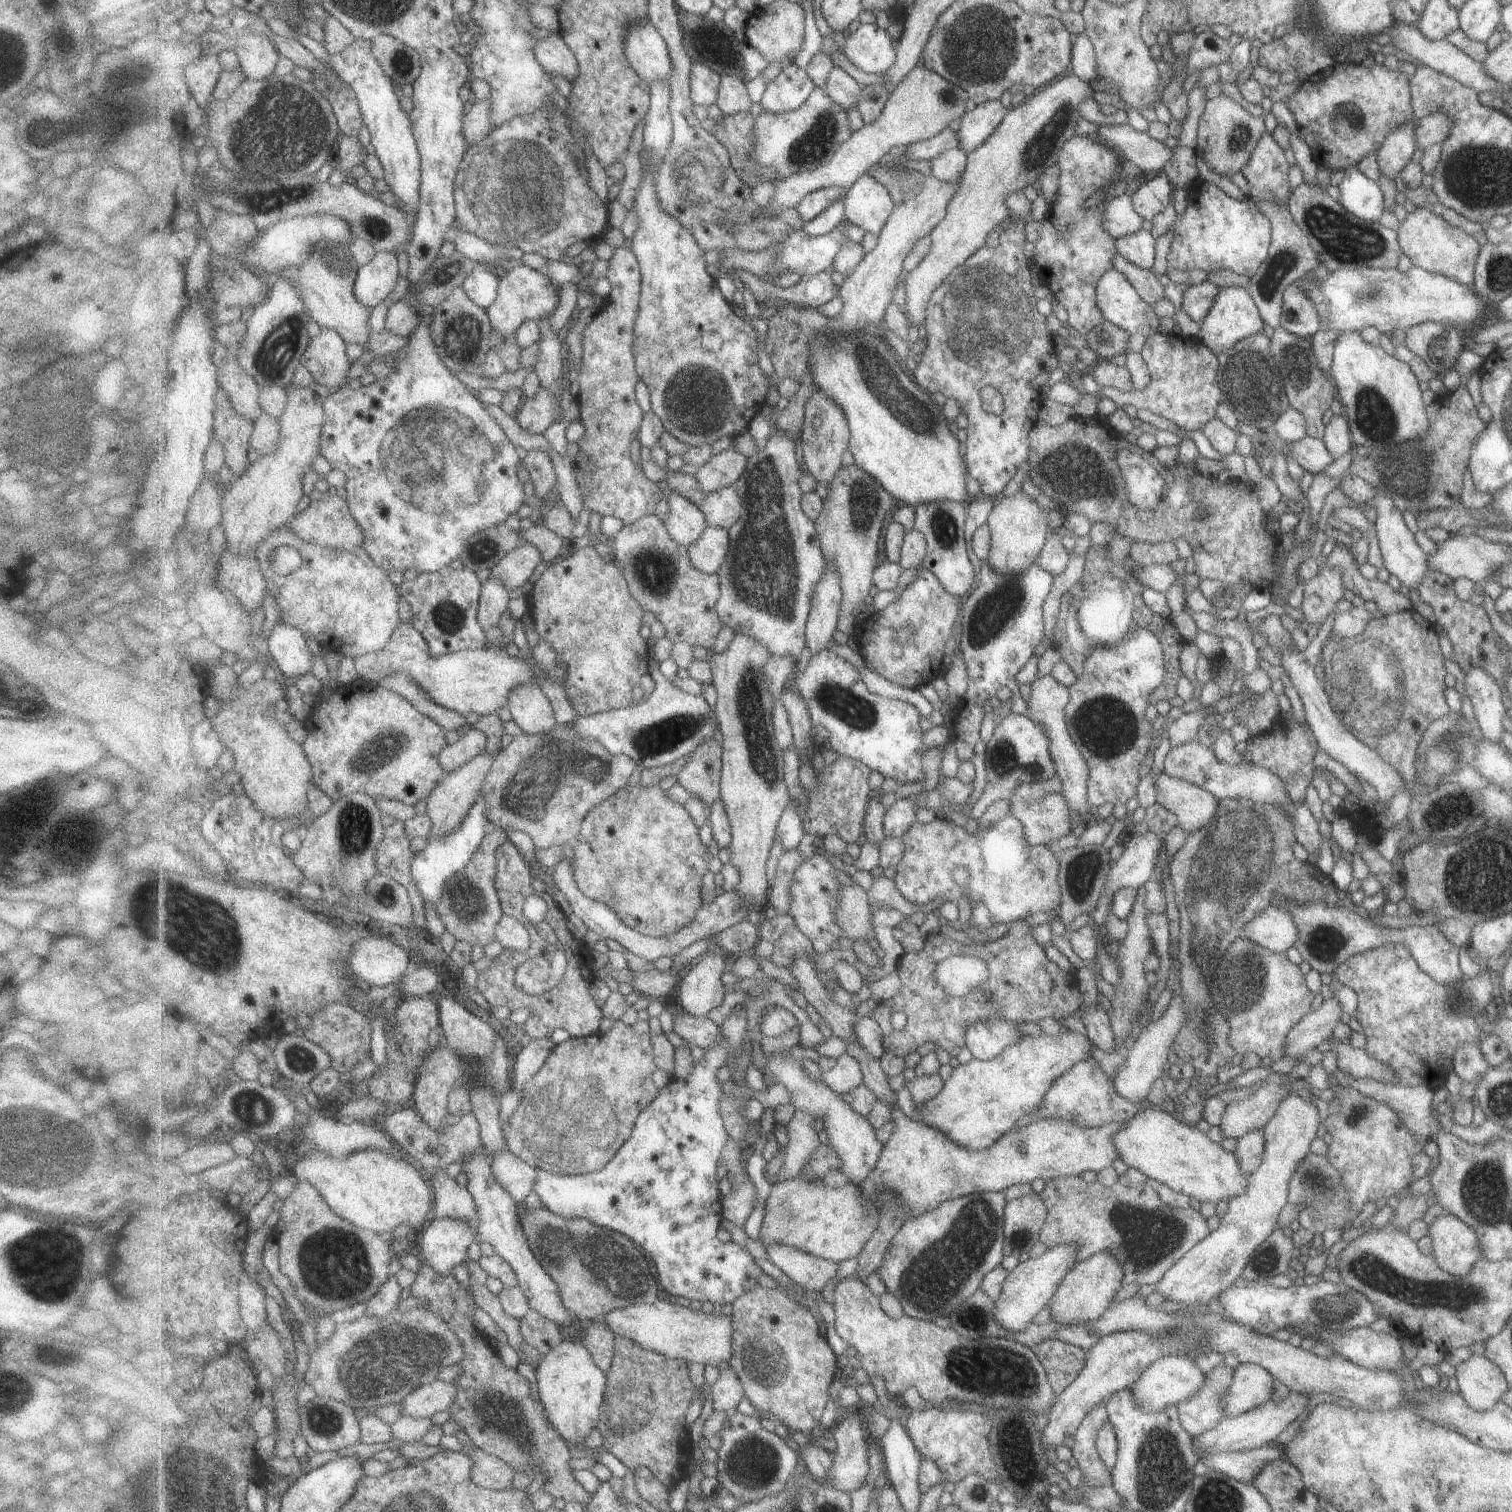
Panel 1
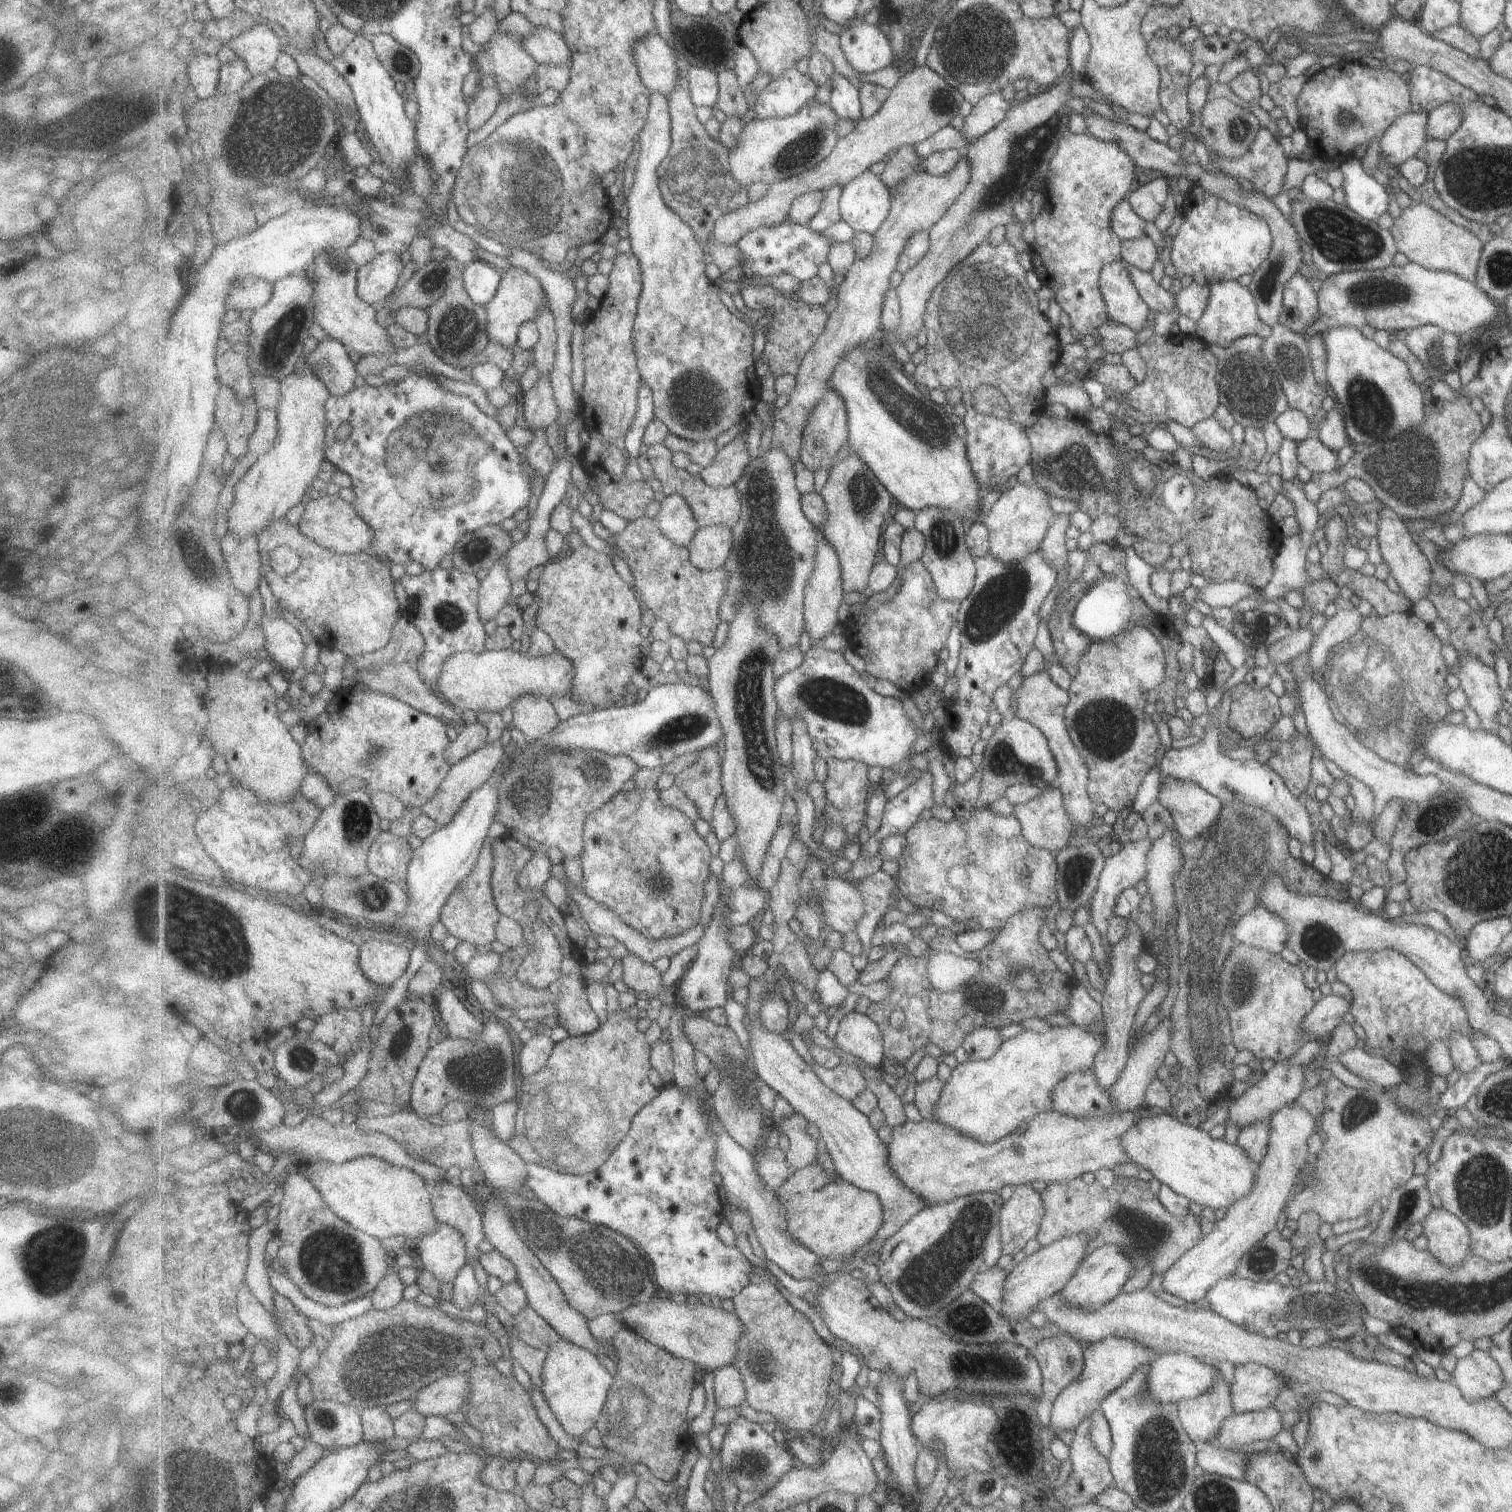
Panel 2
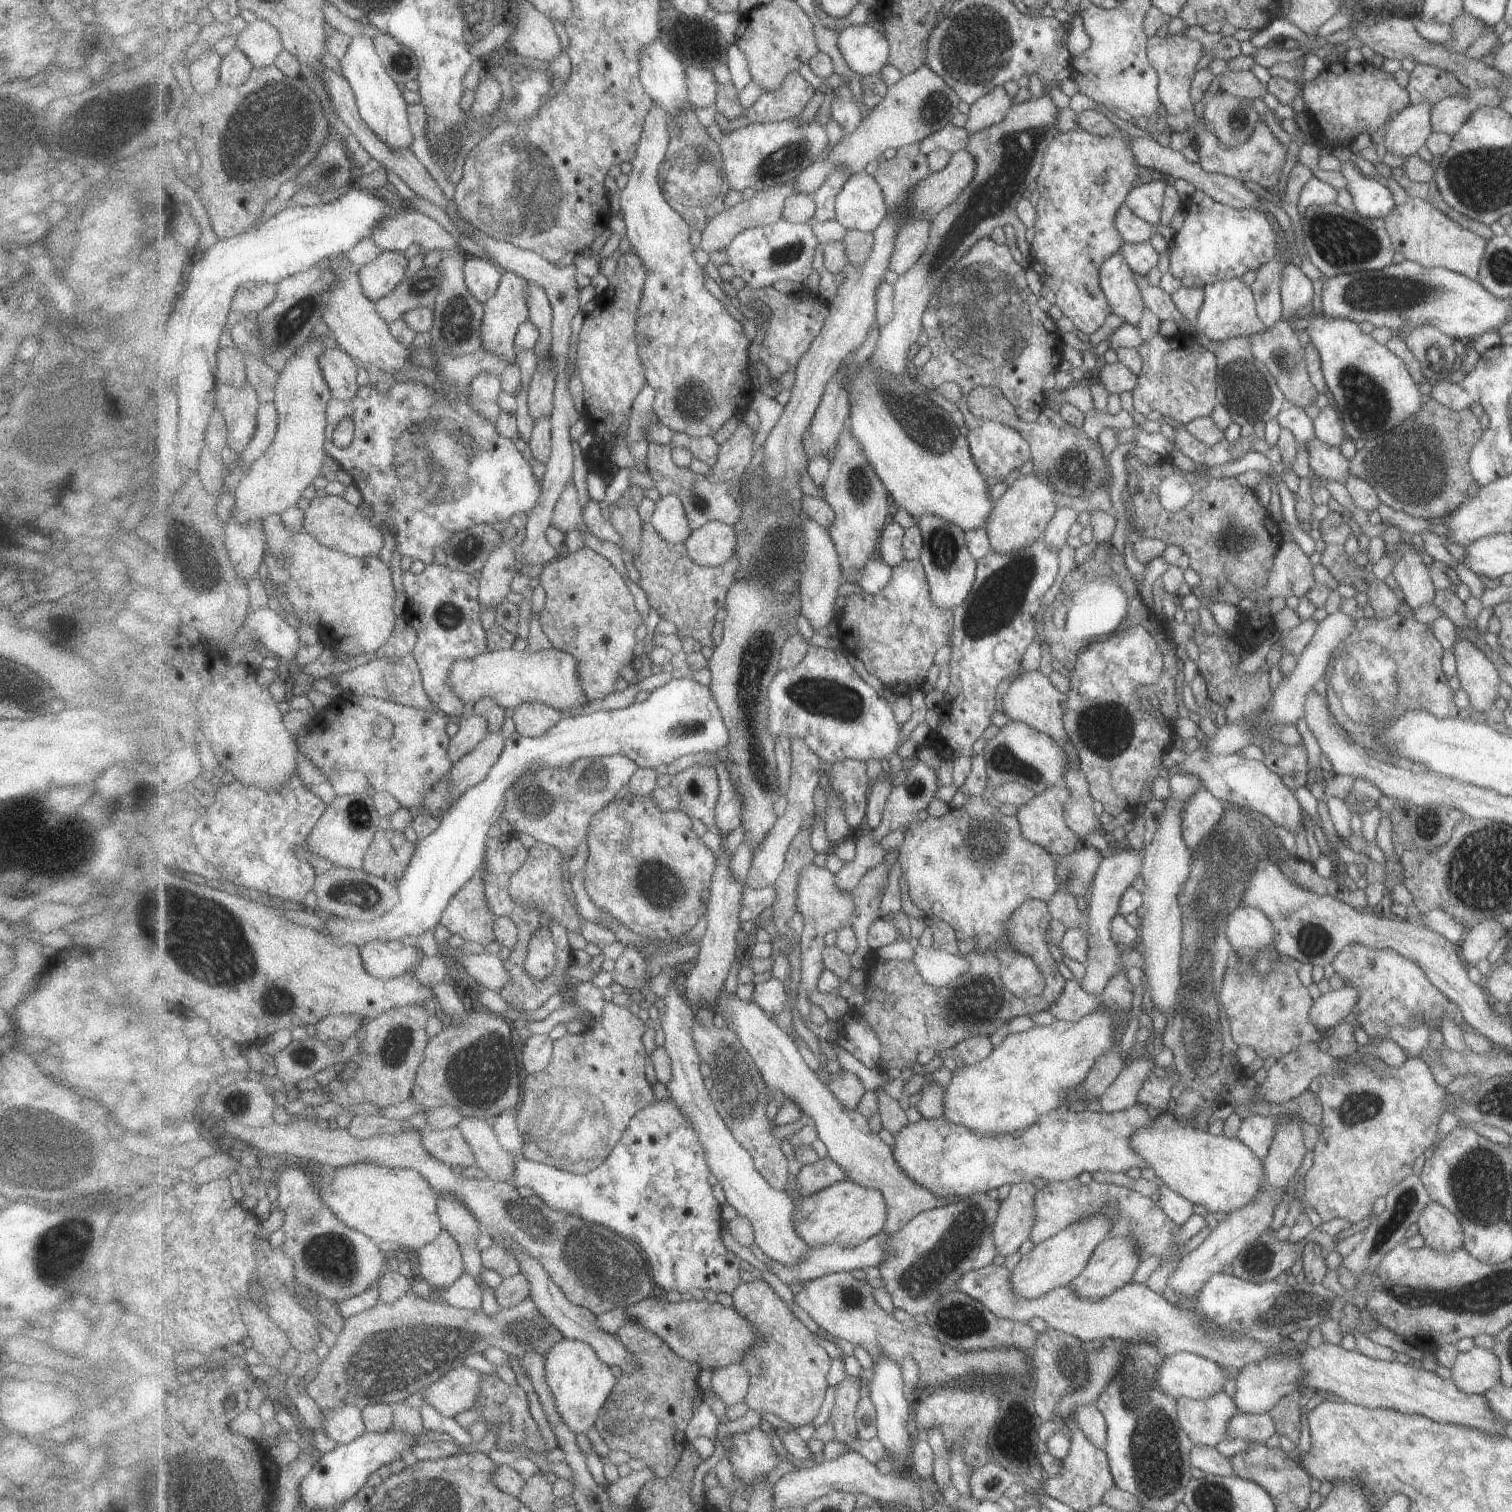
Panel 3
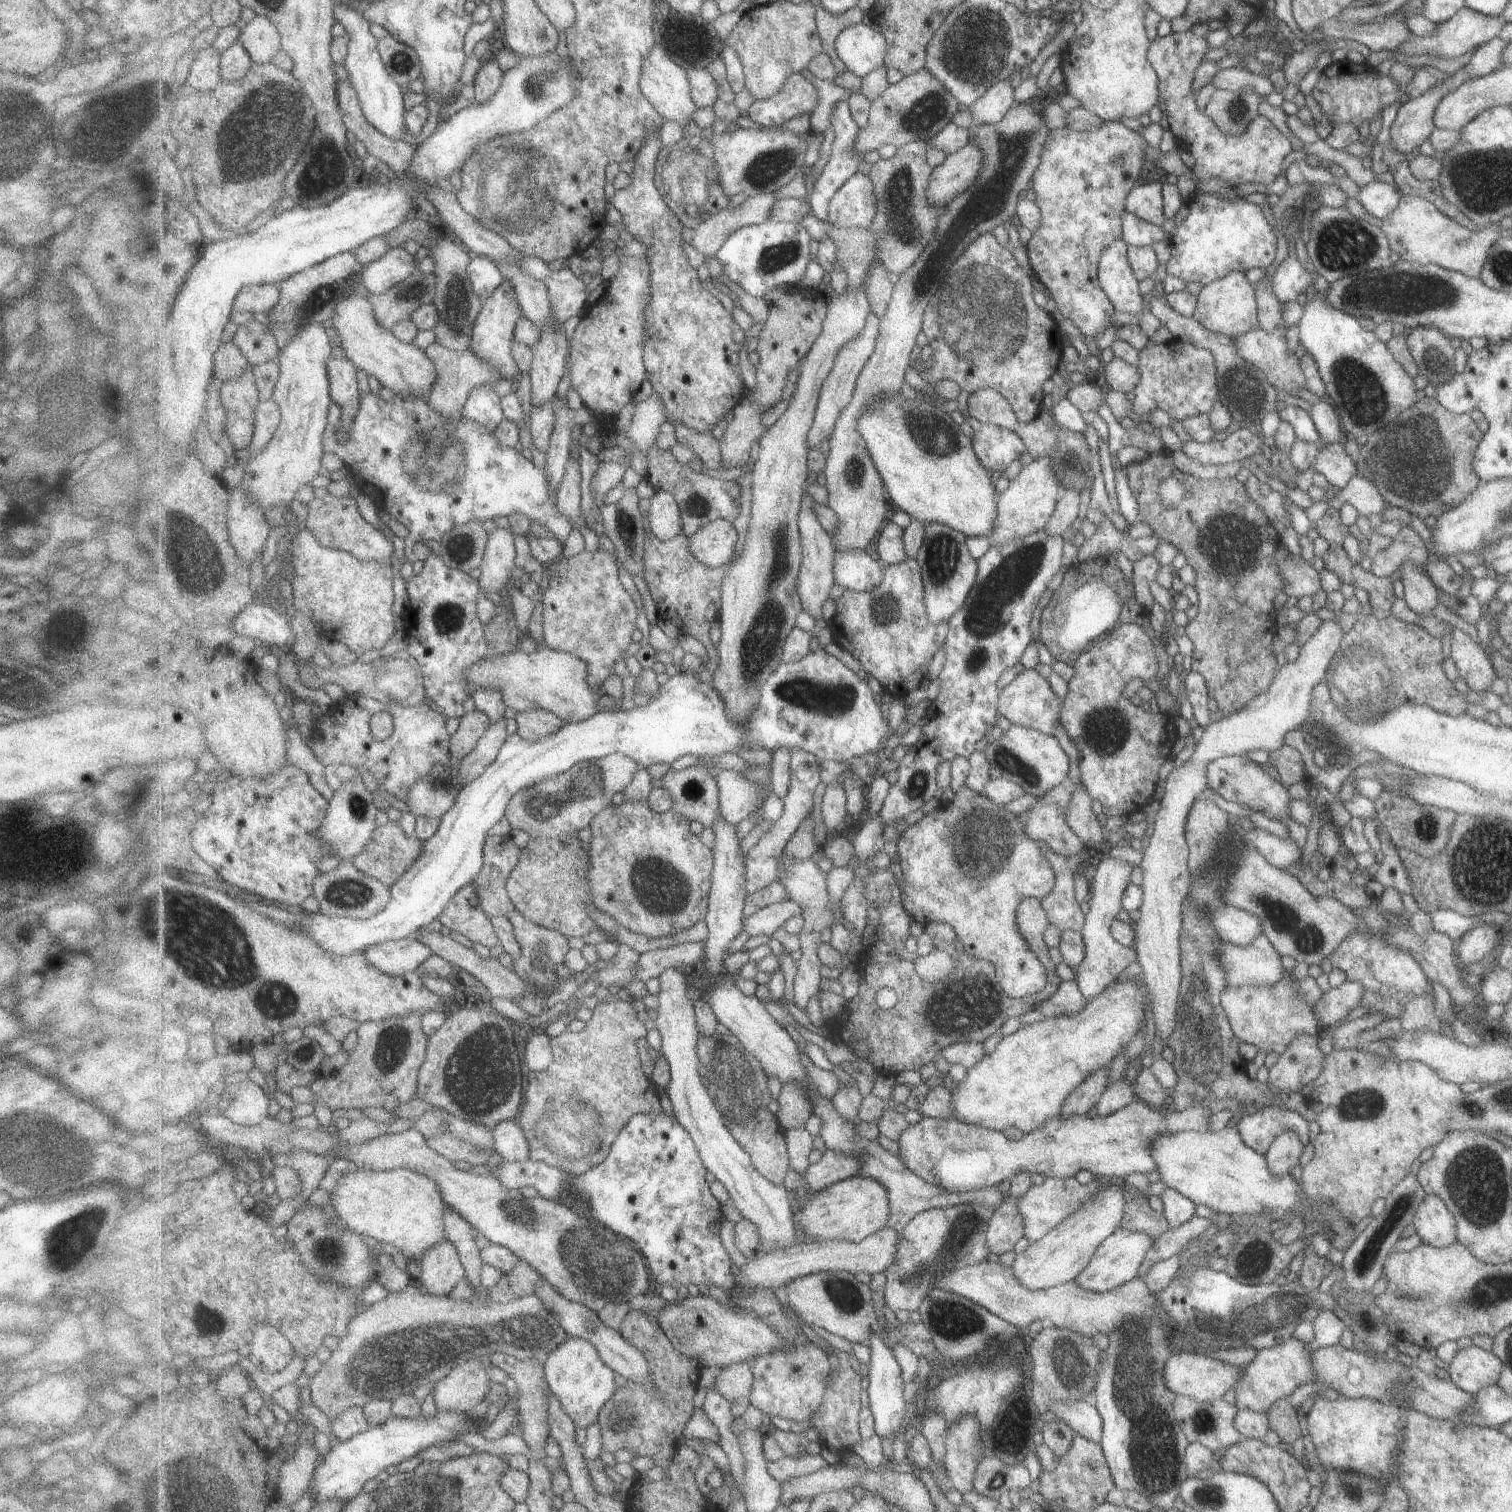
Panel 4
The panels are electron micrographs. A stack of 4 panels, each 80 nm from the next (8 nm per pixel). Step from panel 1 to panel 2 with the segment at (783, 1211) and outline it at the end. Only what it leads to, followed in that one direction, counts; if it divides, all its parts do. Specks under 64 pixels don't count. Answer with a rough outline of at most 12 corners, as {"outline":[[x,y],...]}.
{"outline":[[821,1162],[775,1192],[786,1231],[823,1259],[854,1256],[884,1223],[874,1192]]}

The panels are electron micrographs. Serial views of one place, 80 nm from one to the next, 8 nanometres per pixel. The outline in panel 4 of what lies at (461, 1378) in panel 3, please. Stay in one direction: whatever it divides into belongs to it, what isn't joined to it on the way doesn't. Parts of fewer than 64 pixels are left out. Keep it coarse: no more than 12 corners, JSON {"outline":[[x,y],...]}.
{"outline":[[488,1355],[432,1388],[437,1410],[463,1413],[489,1392]]}

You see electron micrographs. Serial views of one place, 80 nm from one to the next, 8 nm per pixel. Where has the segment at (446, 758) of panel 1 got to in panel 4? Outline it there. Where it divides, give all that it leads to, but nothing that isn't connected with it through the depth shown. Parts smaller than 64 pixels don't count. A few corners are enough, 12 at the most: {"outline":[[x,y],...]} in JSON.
{"outline":[[475,708],[459,719],[450,754],[461,760],[488,732],[488,714]]}

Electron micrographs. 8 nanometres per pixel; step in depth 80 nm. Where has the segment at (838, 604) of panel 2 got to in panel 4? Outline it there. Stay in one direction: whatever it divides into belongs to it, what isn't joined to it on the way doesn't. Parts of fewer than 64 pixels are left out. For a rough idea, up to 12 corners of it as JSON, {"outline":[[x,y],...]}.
{"outline":[[805,492],[798,574],[803,610],[823,618],[836,585],[836,546]]}

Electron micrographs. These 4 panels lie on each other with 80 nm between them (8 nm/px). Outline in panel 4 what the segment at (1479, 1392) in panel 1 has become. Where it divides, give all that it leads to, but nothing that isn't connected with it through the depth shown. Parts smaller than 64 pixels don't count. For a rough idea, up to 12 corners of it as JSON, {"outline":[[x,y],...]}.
{"outline":[[1470,1345],[1446,1370],[1456,1387],[1475,1394],[1495,1385],[1501,1361]]}

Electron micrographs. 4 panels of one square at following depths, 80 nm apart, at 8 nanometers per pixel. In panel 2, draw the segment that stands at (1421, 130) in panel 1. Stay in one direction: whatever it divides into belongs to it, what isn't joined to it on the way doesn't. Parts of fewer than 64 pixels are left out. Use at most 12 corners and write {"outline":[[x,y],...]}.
{"outline":[[1450,99],[1426,114],[1425,138],[1444,141],[1459,126]]}

